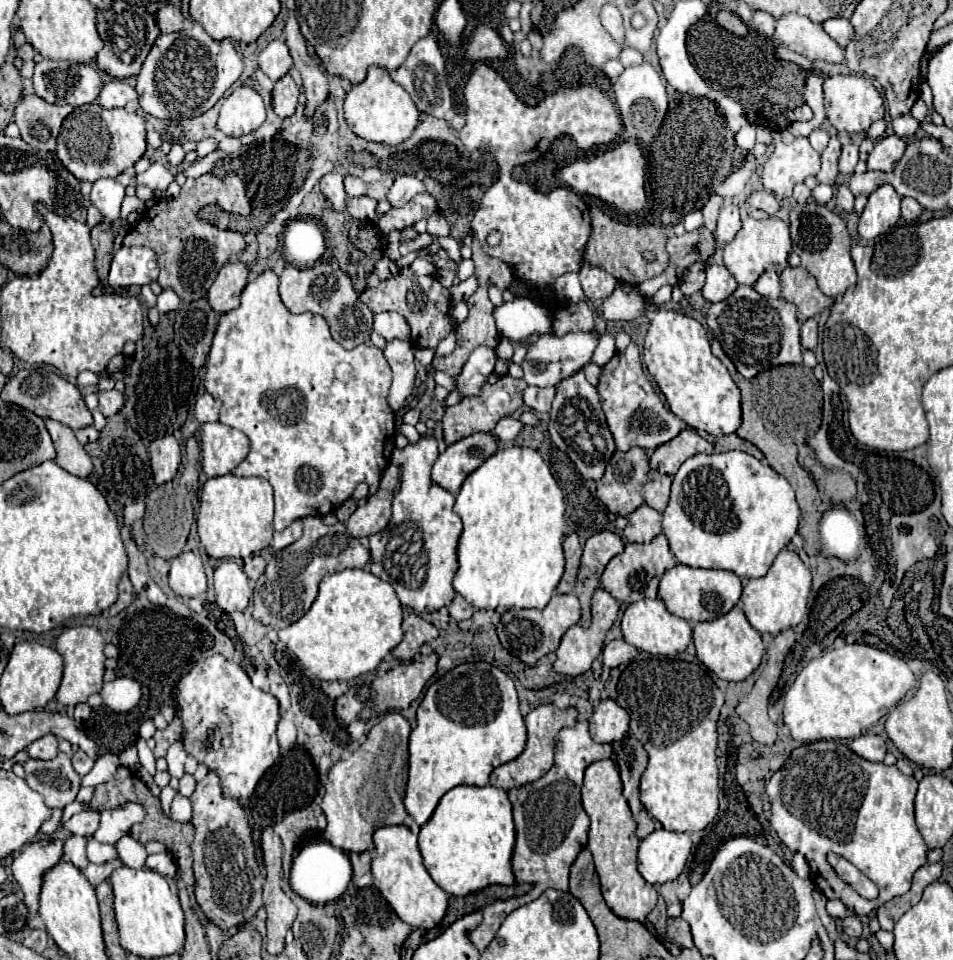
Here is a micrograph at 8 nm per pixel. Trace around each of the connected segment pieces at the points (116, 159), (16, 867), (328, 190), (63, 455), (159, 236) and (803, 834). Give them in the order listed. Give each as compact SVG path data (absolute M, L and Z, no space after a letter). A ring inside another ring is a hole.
M90 102L74 108L74 112L62 122L58 134L56 154L60 162L80 180L96 182L98 178L116 178L126 168L132 168L146 152L144 118L124 108L106 110L98 102Z
M44 838L34 844L28 844L26 850L12 862L12 874L20 884L24 896L28 896L28 918L26 924L38 914L40 904L40 886L44 880L44 870L50 870L60 862L62 856L62 842Z
M330 172L326 176L320 178L320 190L324 192L324 196L330 200L332 208L336 212L344 212L344 202L346 202L346 192L344 192L344 184L342 184L342 176L336 172Z
M46 420L46 428L56 448L56 464L78 478L88 478L88 474L94 468L92 458L86 454L84 446L76 440L74 432L56 420Z
M203 174L192 180L188 178L182 186L182 192L174 200L160 200L154 208L138 220L138 224L124 236L124 246L148 246L156 252L160 266L158 284L162 288L172 288L182 302L196 302L206 296L206 290L212 286L220 266L224 266L232 254L238 254L246 248L244 236L240 232L218 230L216 226L202 222L196 212L196 200L202 204L218 202L222 180L214 174Z
M820 740L806 746L798 746L790 752L784 766L772 774L766 784L766 794L772 804L770 826L778 834L778 838L794 852L806 856L810 864L810 878L816 882L824 880L832 894L836 894L842 904L852 910L856 916L868 916L870 912L878 910L884 902L902 896L910 890L910 882L914 872L926 864L928 846L922 840L916 820L914 820L914 798L916 798L916 778L904 776L896 766L886 766L882 762L870 762L862 756L854 754L850 746L842 740ZM834 852L836 856L852 862L858 870L862 870L880 890L878 900L866 900L858 896L850 886L846 886L828 866L826 854Z

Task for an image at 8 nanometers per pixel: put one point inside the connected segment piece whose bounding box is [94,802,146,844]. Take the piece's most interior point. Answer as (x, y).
(114, 824)

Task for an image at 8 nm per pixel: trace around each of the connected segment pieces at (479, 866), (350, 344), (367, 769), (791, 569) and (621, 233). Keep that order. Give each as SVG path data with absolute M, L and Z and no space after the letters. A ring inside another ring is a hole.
M456 786L448 790L418 835L428 874L452 896L468 896L492 884L512 886L516 882L510 866L514 842L512 804L508 794L494 786Z
M316 262L312 268L296 268L288 264L280 274L280 298L292 314L320 314L328 322L332 338L346 350L352 350L370 340L372 312L358 300L350 278L340 268L334 268L328 262Z
M390 712L384 720L380 720L368 732L366 742L348 760L340 760L330 768L328 782L326 782L326 794L324 794L324 800L322 800L322 810L324 810L324 816L328 820L328 826L324 830L324 838L330 844L342 848L344 852L358 852L360 854L360 852L366 852L366 850L374 848L372 846L372 836L374 836L376 828L392 826L392 824L408 826L412 822L412 818L404 810L402 796L395 787L395 785L407 785L408 778L406 779L406 784L394 784L405 783L403 770L405 763L407 762L408 764L408 740L411 730L410 724L402 714Z
M782 550L772 568L768 570L768 574L764 578L756 578L756 580L748 580L748 584L744 586L742 598L738 602L738 606L744 610L748 622L752 622L752 626L764 634L780 634L786 628L794 628L798 626L809 613L808 598L812 591L812 574L810 570L804 566L804 562L800 560L800 556L792 550Z
M592 208L590 210L592 216L592 236L586 244L586 252L584 252L584 260L590 266L604 266L604 270L608 270L608 274L612 274L616 280L624 282L624 284L640 284L648 278L654 278L658 274L662 274L668 266L668 252L666 252L666 240L668 240L668 230L664 226L626 226L622 222L612 220L610 216L606 216L602 210ZM652 250L656 252L656 262L648 264L642 258L642 252Z

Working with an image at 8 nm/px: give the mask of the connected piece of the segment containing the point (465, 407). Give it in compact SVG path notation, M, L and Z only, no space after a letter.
M500 376L496 384L484 384L476 398L464 398L460 404L446 408L442 426L444 426L444 442L450 446L474 432L492 432L500 418L512 416L522 406L522 392L528 384L524 380L516 380L512 376Z

